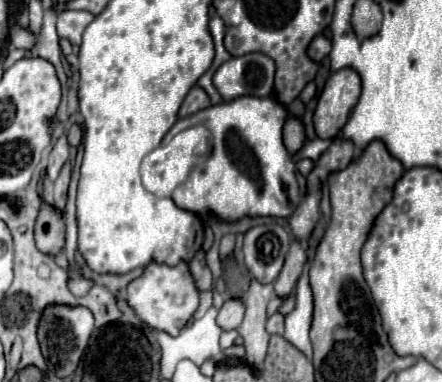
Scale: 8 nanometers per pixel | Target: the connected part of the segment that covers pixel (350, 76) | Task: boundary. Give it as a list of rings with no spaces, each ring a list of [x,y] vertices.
[[[340,69],[330,75],[314,111],[314,127],[320,139],[334,139],[348,121],[360,97],[360,75],[354,69]]]

